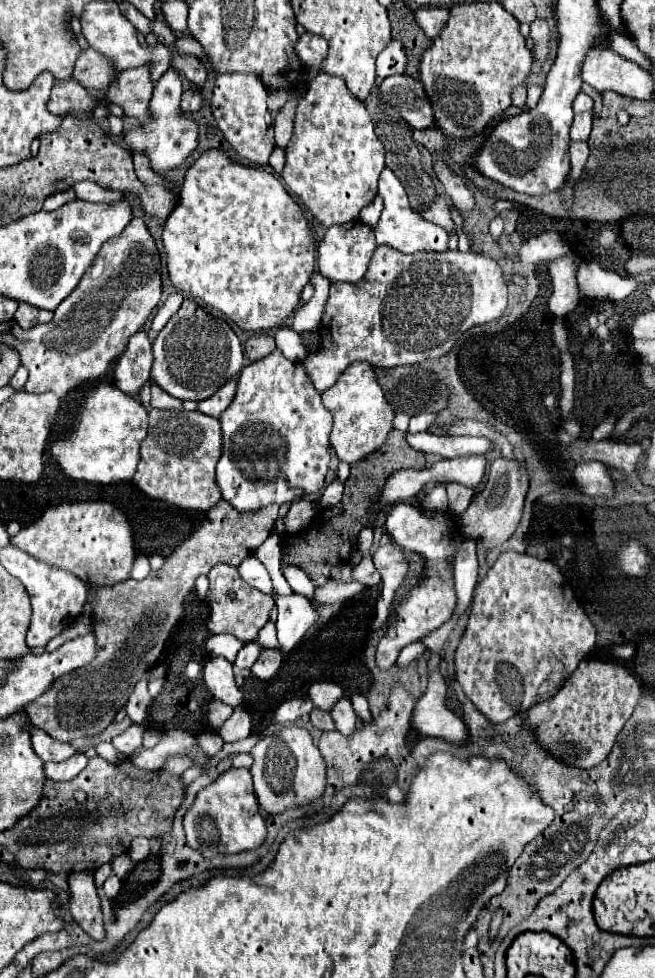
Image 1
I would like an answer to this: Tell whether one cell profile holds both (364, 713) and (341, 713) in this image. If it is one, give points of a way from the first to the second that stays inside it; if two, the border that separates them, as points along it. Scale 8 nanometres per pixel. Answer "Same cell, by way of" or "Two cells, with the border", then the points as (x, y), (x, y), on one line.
Two cells, with the border (348, 695), (350, 701), (352, 702), (352, 707), (354, 708), (354, 711), (356, 712), (356, 715), (359, 717), (360, 721)

